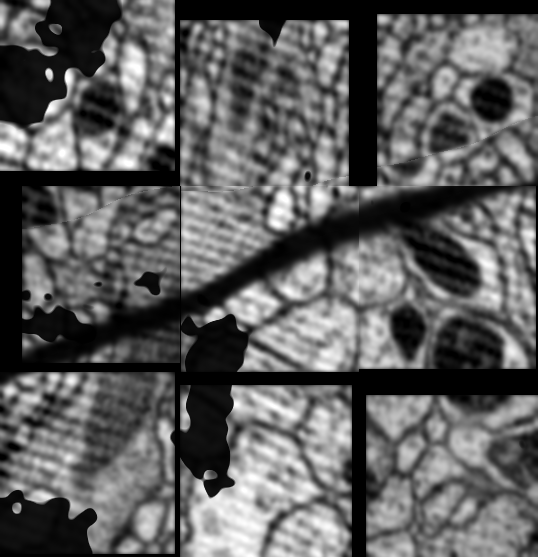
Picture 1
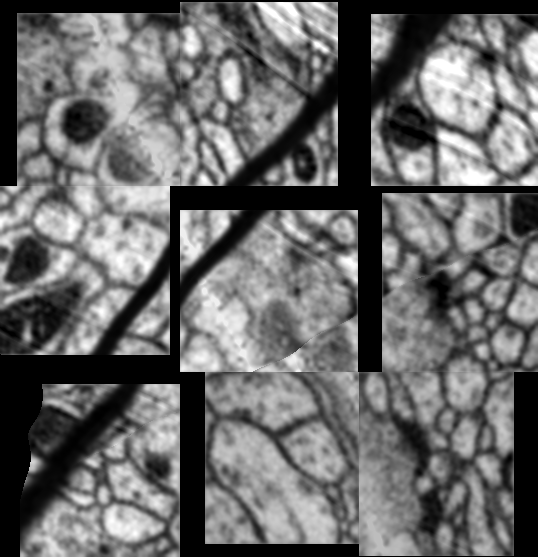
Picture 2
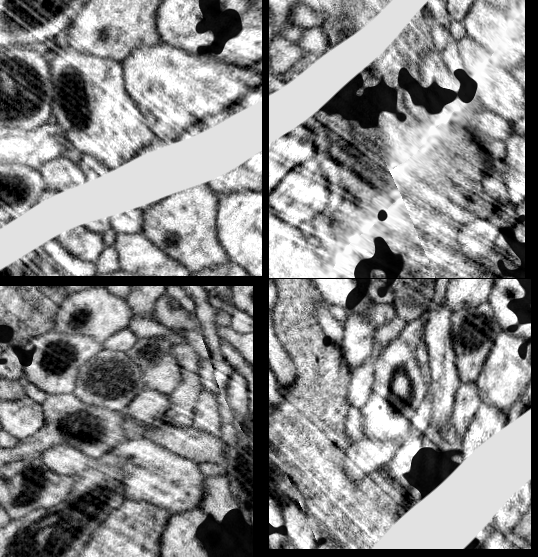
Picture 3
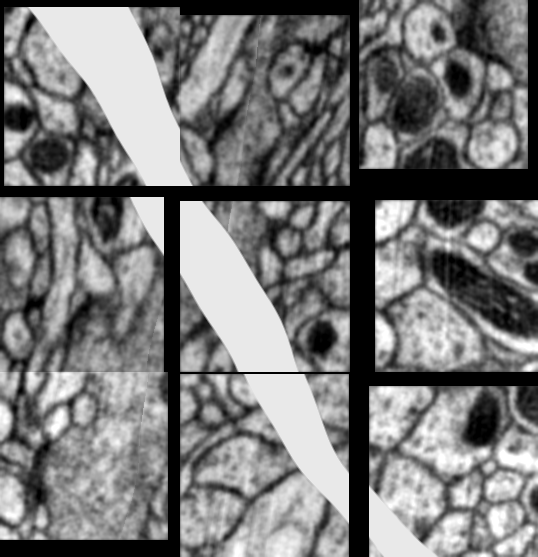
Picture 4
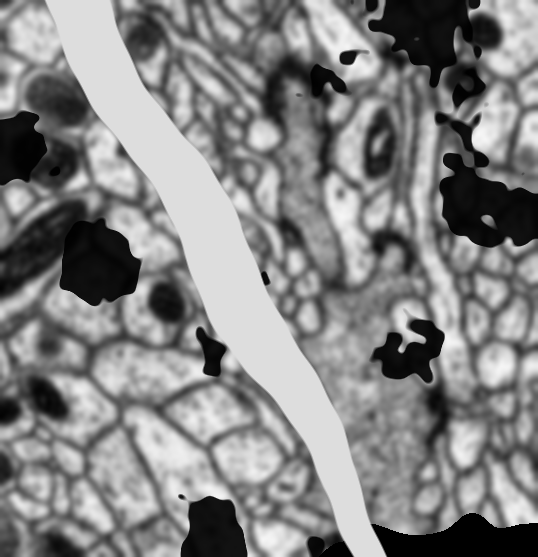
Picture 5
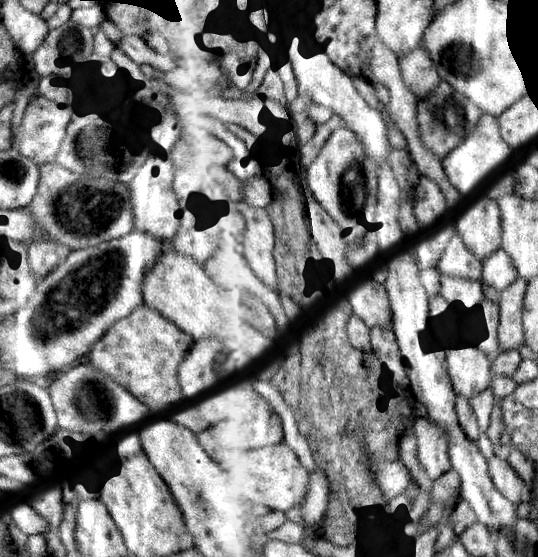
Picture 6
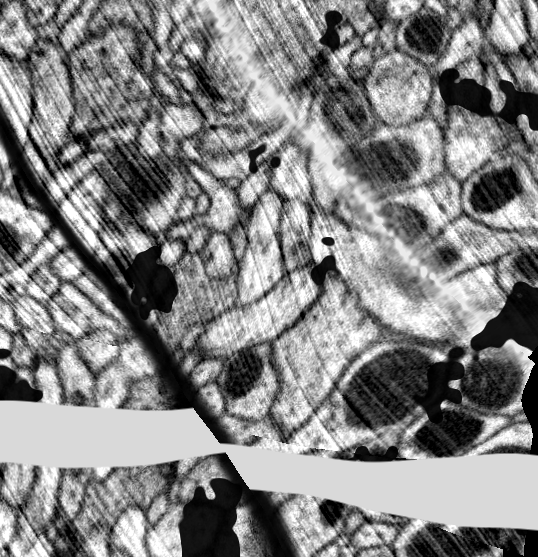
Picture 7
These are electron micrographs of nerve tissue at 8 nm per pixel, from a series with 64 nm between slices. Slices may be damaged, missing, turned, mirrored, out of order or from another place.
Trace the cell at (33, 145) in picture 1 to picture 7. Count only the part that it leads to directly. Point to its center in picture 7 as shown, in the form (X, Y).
(13, 231)

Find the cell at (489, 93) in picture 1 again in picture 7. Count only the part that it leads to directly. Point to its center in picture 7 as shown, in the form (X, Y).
(464, 141)

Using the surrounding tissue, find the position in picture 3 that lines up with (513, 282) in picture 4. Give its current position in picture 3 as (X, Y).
(43, 507)

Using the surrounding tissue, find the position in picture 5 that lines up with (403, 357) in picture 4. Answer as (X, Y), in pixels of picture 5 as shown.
(109, 324)

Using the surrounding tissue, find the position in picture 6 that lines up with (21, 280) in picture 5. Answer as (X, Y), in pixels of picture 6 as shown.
(60, 337)

